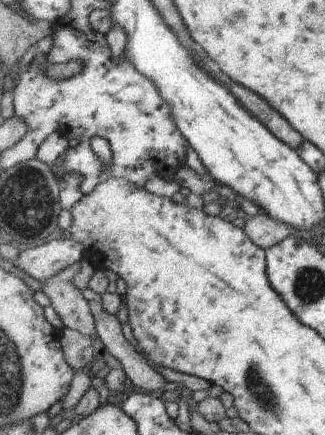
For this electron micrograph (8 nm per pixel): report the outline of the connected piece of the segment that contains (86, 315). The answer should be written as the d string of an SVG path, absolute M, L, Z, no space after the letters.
M81 262L67 268L65 274L41 282L42 292L52 301L52 306L61 316L65 326L98 339L96 318L84 290L75 288L73 278L81 272Z

